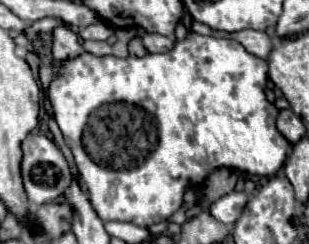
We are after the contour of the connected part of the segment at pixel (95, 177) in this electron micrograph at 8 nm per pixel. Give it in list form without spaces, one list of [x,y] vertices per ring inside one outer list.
[[[191,32],[185,40],[175,42],[175,48],[165,54],[147,54],[143,58],[135,58],[135,56],[117,58],[117,56],[93,56],[89,52],[83,52],[77,58],[63,60],[59,66],[59,76],[51,80],[49,100],[55,112],[55,120],[63,132],[63,138],[75,156],[79,174],[89,188],[91,206],[95,208],[97,216],[105,222],[125,220],[137,226],[153,226],[161,220],[167,220],[173,212],[181,208],[183,192],[189,184],[201,184],[217,168],[237,168],[251,176],[273,176],[283,166],[291,144],[275,126],[275,118],[279,110],[265,98],[265,82],[267,82],[267,62],[249,54],[239,42]]]

